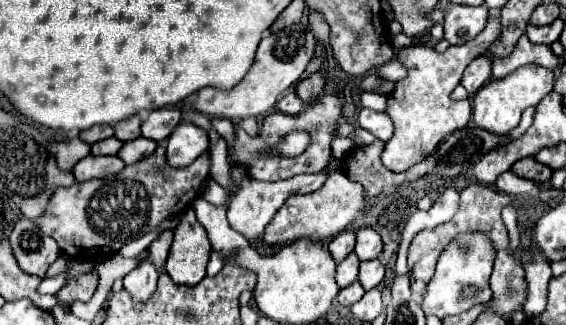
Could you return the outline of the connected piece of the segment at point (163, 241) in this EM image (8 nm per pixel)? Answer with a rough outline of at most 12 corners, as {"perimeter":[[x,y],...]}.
{"perimeter":[[172,229],[162,231],[150,243],[146,257],[158,269],[168,257],[172,243]]}

